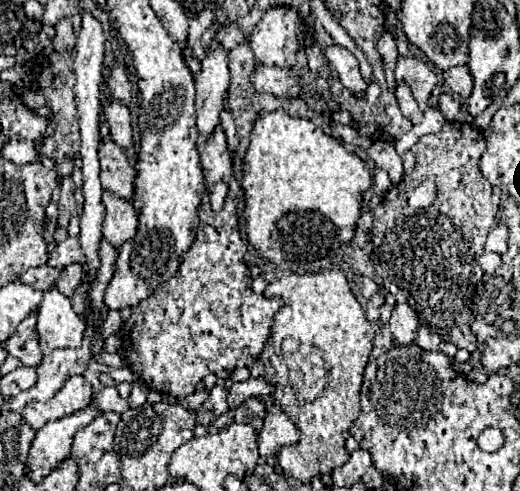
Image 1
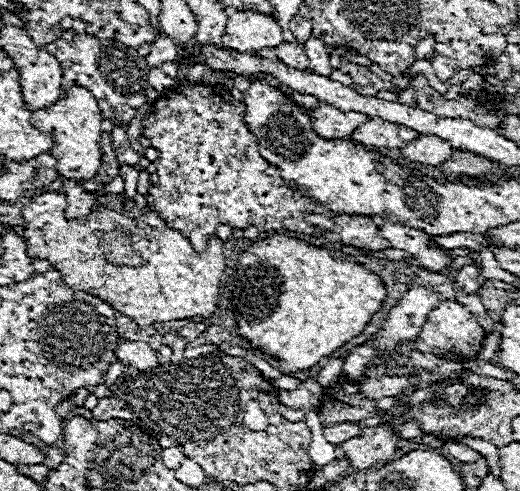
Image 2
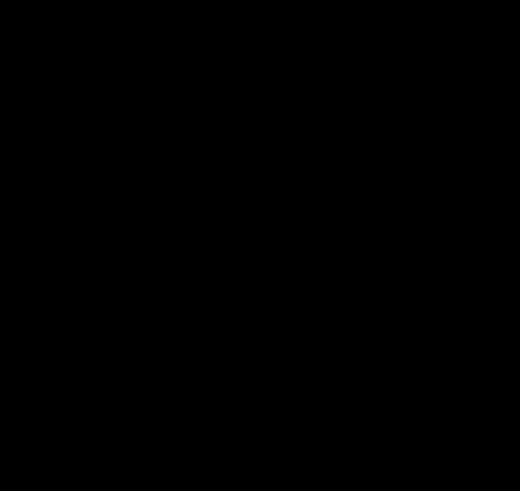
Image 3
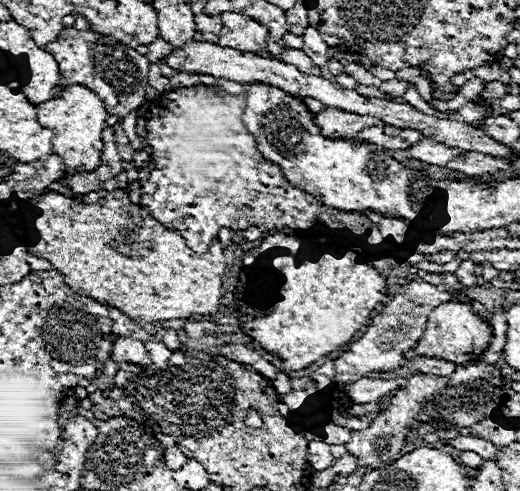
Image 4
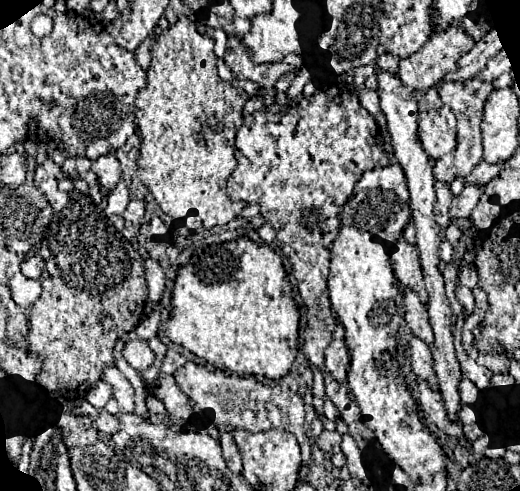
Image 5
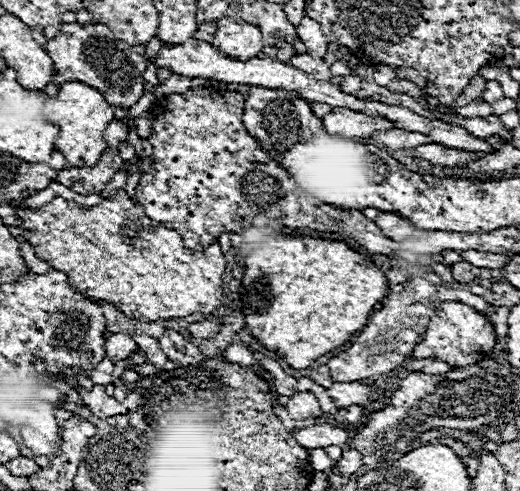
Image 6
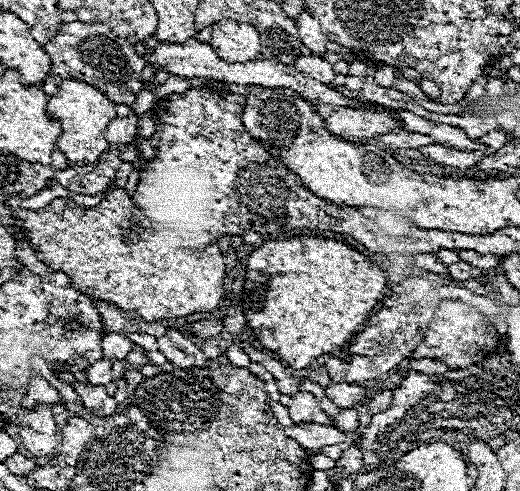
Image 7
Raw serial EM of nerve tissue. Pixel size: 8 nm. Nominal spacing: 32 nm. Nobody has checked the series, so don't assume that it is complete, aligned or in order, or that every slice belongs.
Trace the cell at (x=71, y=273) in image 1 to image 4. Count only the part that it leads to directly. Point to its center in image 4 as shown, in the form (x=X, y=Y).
(x=299, y=59)

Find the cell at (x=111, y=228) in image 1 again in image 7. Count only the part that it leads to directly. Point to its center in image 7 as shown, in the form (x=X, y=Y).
(x=357, y=123)

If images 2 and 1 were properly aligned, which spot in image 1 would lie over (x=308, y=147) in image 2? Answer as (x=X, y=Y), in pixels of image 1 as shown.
(x=151, y=232)

